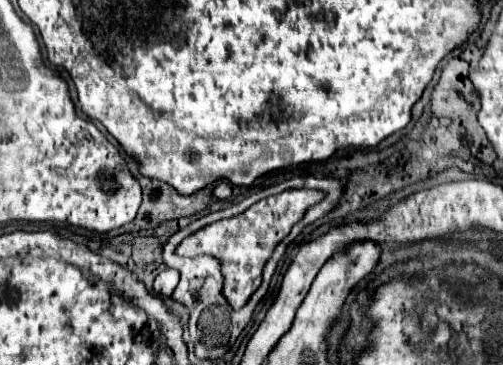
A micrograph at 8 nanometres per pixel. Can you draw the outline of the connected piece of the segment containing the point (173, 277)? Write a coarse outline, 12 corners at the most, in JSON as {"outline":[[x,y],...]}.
{"outline":[[164,269],[154,279],[154,291],[170,297],[178,271]]}

